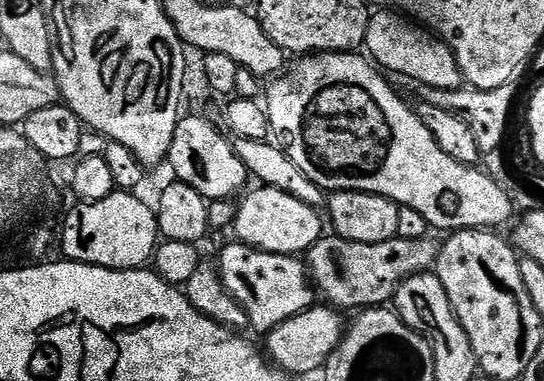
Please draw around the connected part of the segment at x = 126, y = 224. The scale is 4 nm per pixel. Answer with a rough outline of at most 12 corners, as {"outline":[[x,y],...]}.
{"outline":[[133,191],[74,204],[68,260],[139,269],[157,252],[154,206]]}

